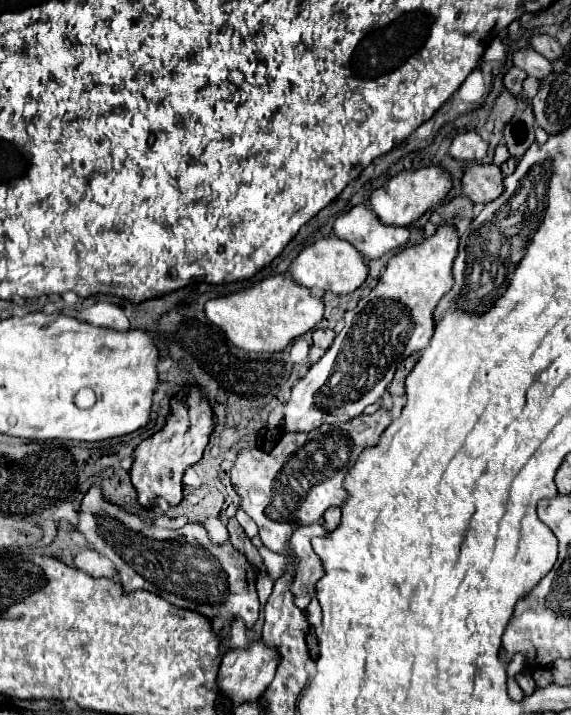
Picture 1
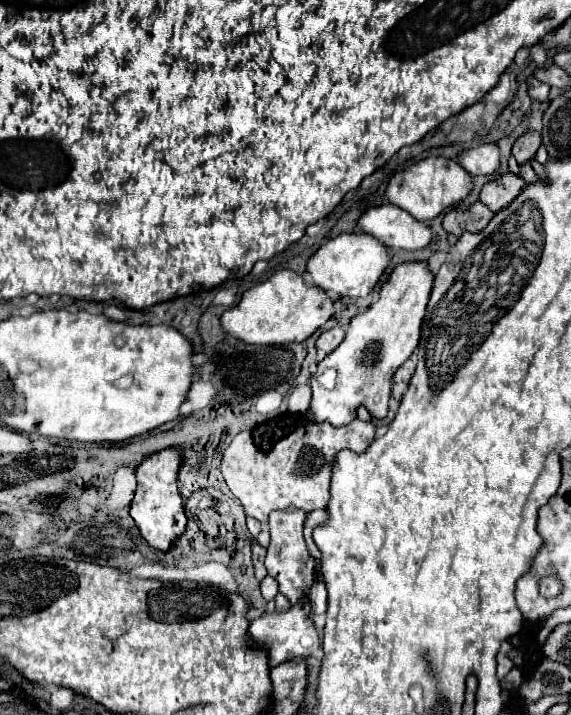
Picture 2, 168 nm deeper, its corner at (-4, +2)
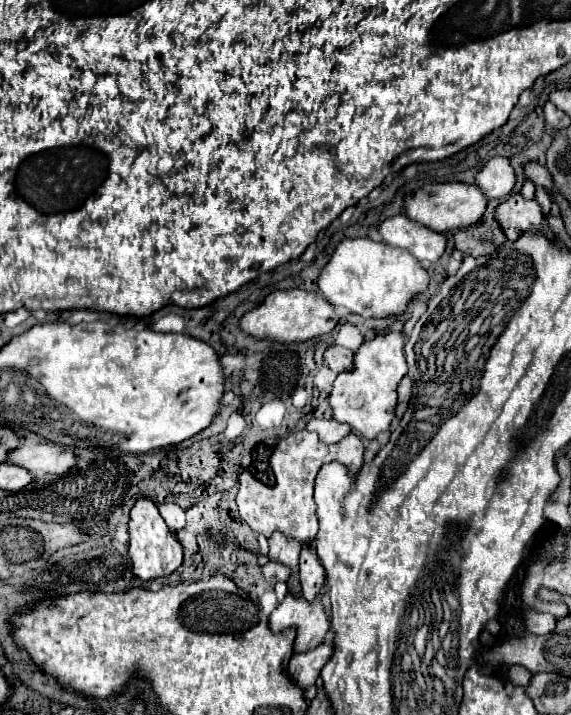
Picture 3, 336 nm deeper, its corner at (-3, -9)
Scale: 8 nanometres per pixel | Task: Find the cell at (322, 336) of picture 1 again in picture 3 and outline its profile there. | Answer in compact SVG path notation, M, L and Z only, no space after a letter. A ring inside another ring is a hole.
M330 346L326 352L324 352L324 360L328 364L328 368L336 374L348 370L354 366L354 352L352 350L346 350L342 346Z

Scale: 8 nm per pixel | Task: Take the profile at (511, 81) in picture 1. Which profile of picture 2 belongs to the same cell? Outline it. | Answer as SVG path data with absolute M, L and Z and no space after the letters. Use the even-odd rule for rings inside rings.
M527 77L527 87L529 87L529 95L535 101L549 101L549 87L541 81L537 81L535 77Z

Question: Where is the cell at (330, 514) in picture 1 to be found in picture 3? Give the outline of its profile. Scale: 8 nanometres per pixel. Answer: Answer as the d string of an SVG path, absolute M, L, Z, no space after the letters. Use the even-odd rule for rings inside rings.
M314 542L304 544L300 562L298 562L298 574L300 574L300 586L302 586L302 596L306 600L312 600L322 584L325 583L325 570L322 564L318 562L318 556Z

